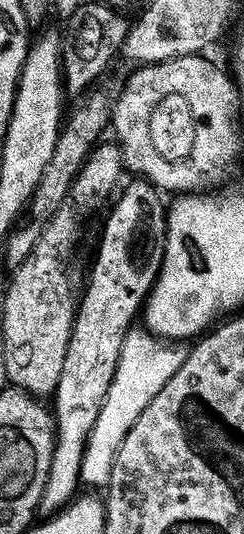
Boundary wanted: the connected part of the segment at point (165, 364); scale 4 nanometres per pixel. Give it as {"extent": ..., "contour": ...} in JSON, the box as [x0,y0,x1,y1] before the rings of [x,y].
{"extent":[80,324,190,485],"contour":[[[133,324],[123,338],[119,360],[109,390],[99,410],[92,430],[87,438],[80,470],[80,481],[88,485],[90,480],[110,482],[111,466],[114,465],[115,454],[122,445],[123,438],[138,421],[139,415],[150,405],[155,395],[163,390],[175,376],[175,371],[183,366],[189,356],[190,347],[182,341],[167,341],[155,336],[147,328]]]}

